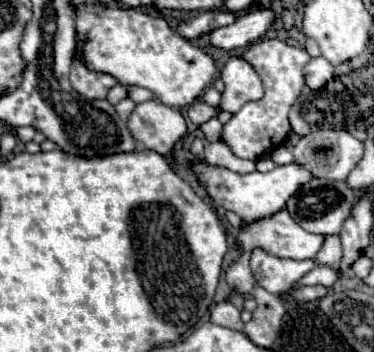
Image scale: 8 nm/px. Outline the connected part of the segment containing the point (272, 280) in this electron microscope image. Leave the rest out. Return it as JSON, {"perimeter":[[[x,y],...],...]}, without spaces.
{"perimeter":[[[255,248],[249,258],[249,266],[253,270],[255,284],[259,288],[265,288],[271,294],[279,294],[287,288],[291,288],[303,274],[315,268],[313,260],[283,260],[277,256],[267,254],[261,248]]]}

